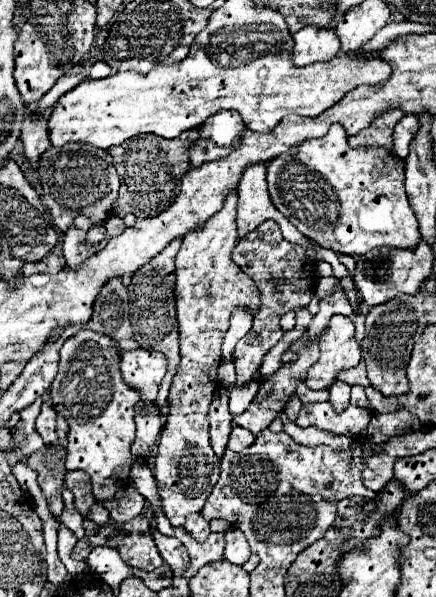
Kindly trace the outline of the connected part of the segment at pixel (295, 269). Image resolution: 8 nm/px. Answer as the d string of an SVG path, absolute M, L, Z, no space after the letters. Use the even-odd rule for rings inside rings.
M265 220L261 226L257 226L253 232L249 232L235 246L233 260L249 278L255 280L259 294L261 294L261 306L257 308L253 328L249 330L249 334L245 338L241 338L237 342L235 352L233 352L233 358L235 358L233 362L237 368L235 386L241 388L241 386L247 386L255 378L265 352L271 350L281 340L281 334L283 334L283 330L279 326L281 316L287 314L289 310L309 304L311 290L315 286L313 278L317 278L317 272L315 272L315 266L307 260L305 250L297 244L287 242L281 236L281 230L275 220Z

